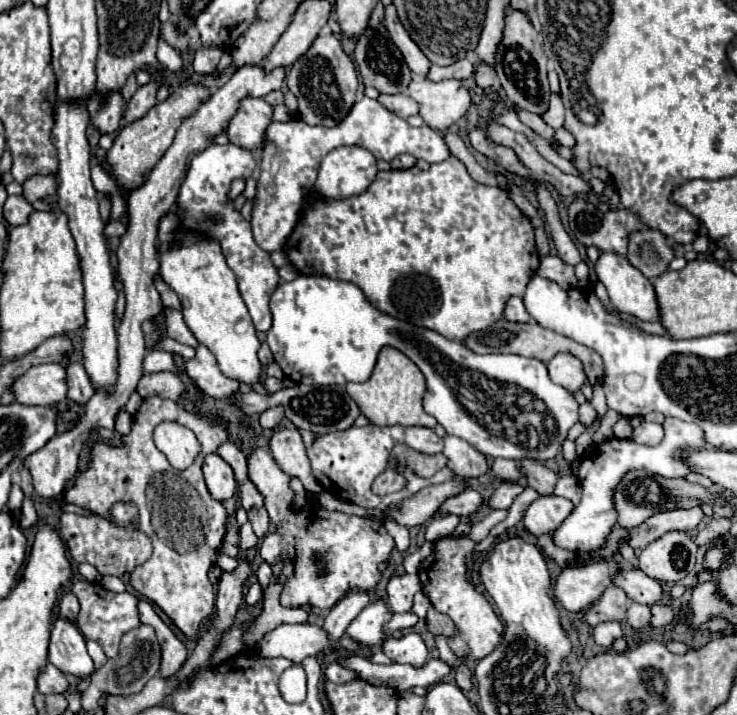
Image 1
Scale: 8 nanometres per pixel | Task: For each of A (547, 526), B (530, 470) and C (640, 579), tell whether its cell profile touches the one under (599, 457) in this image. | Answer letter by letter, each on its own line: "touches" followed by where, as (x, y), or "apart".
A: touches (564, 520)
B: apart
C: apart

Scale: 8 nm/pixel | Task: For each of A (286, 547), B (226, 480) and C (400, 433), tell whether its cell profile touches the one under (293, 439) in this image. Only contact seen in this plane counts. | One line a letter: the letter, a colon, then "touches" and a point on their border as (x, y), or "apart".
A: touches (277, 463)
B: apart
C: touches (312, 470)

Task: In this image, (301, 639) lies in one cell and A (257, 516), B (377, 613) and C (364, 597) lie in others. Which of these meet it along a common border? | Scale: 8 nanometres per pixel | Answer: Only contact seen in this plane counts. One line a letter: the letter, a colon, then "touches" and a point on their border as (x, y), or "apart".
A: apart
B: touches (353, 638)
C: touches (330, 634)

